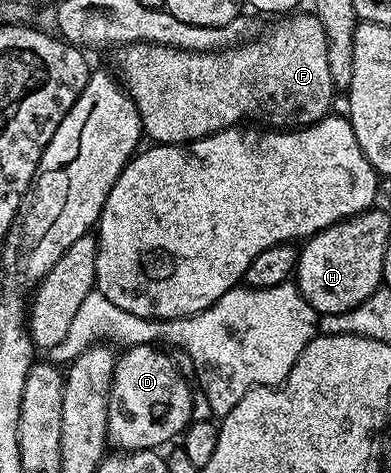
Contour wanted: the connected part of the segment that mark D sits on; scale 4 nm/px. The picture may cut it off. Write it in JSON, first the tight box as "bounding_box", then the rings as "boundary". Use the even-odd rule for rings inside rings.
{"bounding_box":[107,343,194,452],"boundary":[[[134,343],[117,355],[117,364],[113,370],[113,384],[109,390],[109,408],[107,409],[107,433],[109,443],[118,452],[151,451],[161,449],[164,443],[180,436],[193,419],[192,397],[194,388],[190,380],[179,373],[170,356],[160,351],[160,346],[148,343]]]}

